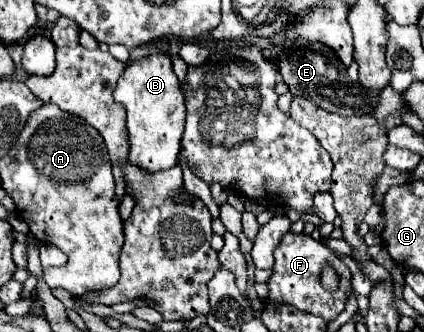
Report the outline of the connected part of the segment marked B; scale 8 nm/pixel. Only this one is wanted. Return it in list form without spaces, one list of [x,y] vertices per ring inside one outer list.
[[[154,54],[130,62],[118,80],[118,86],[114,90],[114,100],[126,108],[126,116],[128,116],[126,126],[128,126],[128,142],[130,142],[128,158],[132,160],[132,164],[148,172],[172,168],[180,156],[186,106],[184,106],[184,90],[180,88],[180,80],[172,70],[170,56]]]

